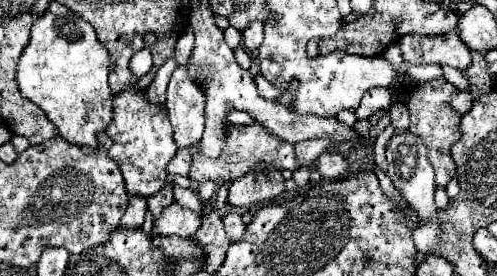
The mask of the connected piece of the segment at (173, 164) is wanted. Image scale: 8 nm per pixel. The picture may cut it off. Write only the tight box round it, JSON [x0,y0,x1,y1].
[168,148,190,176]

